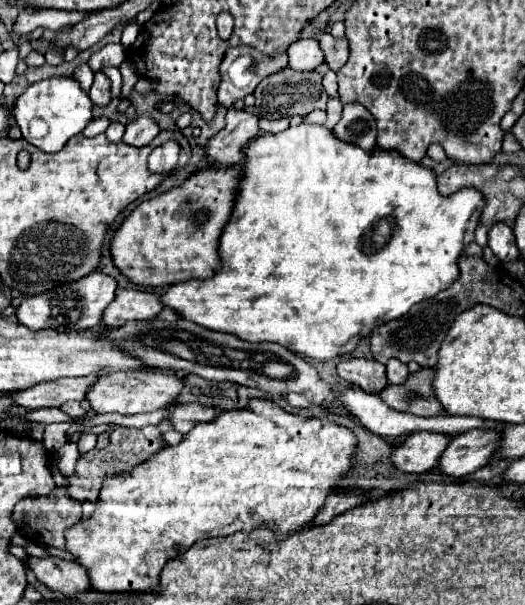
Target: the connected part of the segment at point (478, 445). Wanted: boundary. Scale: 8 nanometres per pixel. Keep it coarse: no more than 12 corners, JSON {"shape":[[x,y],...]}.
{"shape":[[499,432],[451,438],[437,470],[459,478],[483,468]]}

